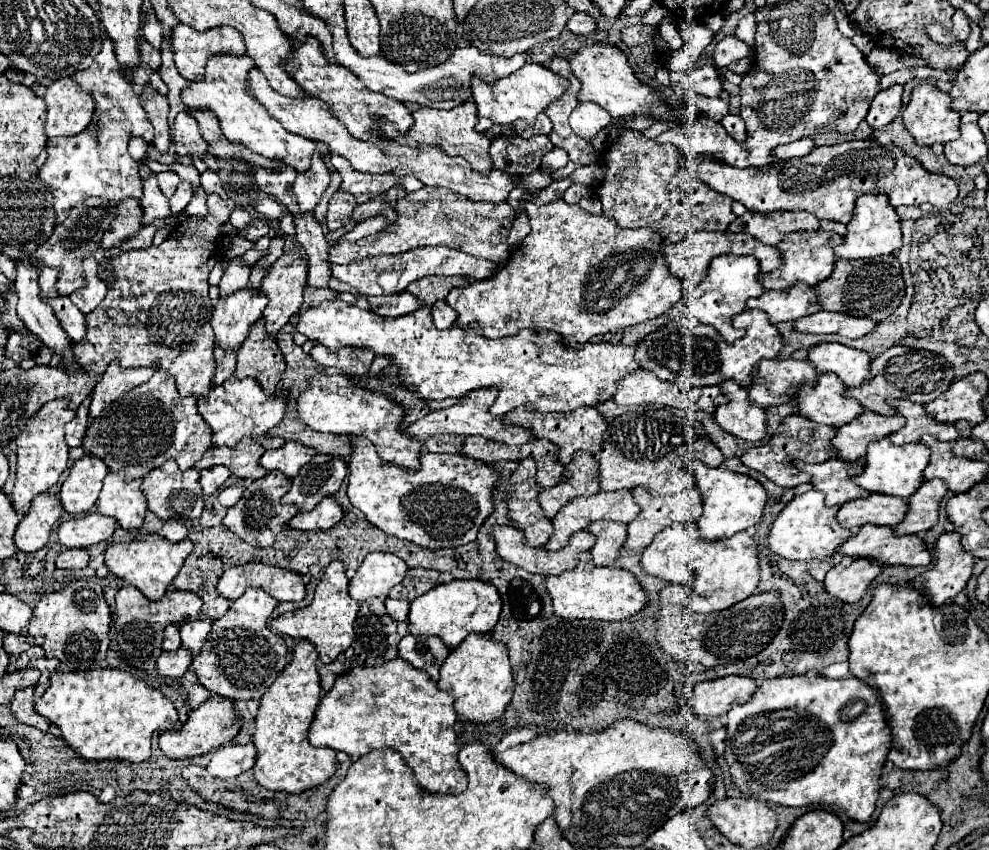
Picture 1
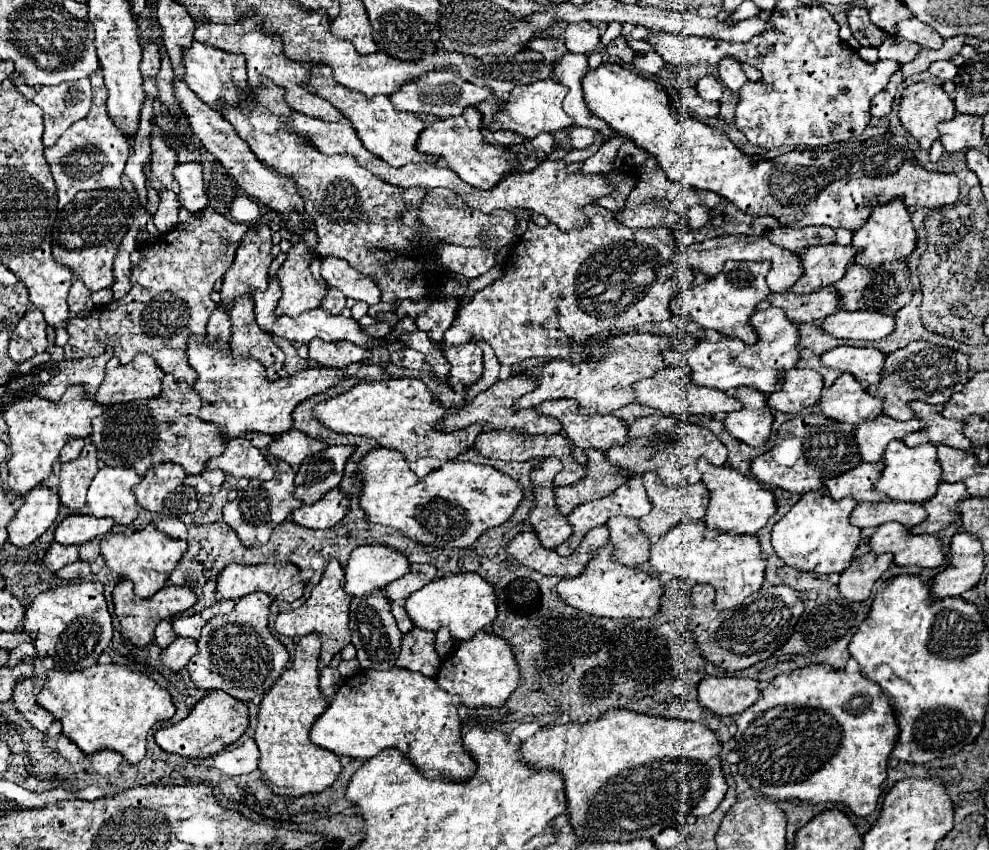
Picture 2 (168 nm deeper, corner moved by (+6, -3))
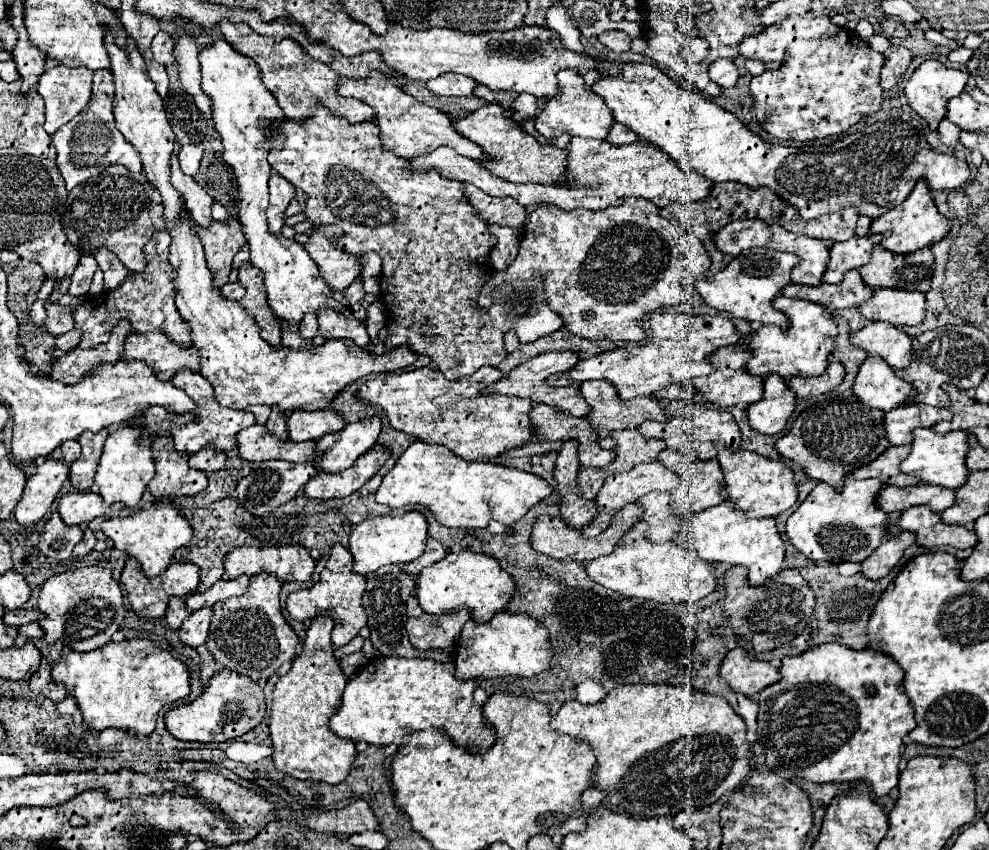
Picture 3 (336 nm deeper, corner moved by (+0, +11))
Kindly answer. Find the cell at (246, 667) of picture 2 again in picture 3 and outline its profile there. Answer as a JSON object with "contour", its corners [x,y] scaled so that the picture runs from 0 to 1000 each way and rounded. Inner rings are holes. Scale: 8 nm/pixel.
{"contour":[[[259,675],[245,701],[216,711],[208,762],[220,784],[267,805],[287,779],[299,772],[303,753],[283,720],[283,689],[285,685],[277,675]]]}

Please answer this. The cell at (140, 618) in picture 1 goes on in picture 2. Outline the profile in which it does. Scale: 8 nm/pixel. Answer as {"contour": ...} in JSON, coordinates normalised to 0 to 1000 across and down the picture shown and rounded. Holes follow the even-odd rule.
{"contour":[[[121,682],[113,694],[113,704],[115,704],[115,720],[117,720],[117,725],[121,729],[121,736],[123,736],[123,748],[138,760],[148,760],[148,758],[154,755],[156,739],[162,729],[178,727],[186,718],[190,718],[198,711],[198,699],[194,694],[190,694],[188,689],[166,689],[154,704],[148,704],[148,706],[140,704],[133,696],[133,685],[131,682]]]}

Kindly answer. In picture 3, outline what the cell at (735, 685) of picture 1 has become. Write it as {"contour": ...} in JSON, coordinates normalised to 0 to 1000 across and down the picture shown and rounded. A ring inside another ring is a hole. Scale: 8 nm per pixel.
{"contour":[[[742,762],[728,781],[728,798],[744,816],[764,821],[766,814],[789,800],[789,791],[777,779],[758,776],[752,762]]]}

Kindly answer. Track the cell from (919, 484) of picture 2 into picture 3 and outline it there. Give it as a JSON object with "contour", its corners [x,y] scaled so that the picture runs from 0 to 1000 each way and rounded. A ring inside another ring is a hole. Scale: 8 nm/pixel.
{"contour":[[[924,504],[922,508],[922,529],[916,541],[910,546],[910,555],[928,562],[932,569],[942,569],[942,572],[952,572],[952,574],[969,574],[973,567],[977,567],[979,553],[975,548],[977,532],[979,532],[979,520],[977,520],[977,508],[965,506],[957,511],[946,511],[938,504]]]}

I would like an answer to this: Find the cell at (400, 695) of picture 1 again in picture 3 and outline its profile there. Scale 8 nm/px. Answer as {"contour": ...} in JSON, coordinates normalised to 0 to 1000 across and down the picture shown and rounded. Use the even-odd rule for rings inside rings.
{"contour":[[[380,774],[368,788],[358,793],[350,812],[346,816],[346,828],[342,838],[334,845],[332,856],[342,864],[344,868],[354,868],[356,873],[370,873],[380,878],[392,878],[392,875],[404,875],[406,866],[417,864],[421,859],[441,856],[447,859],[461,878],[477,885],[487,887],[499,875],[499,859],[489,852],[487,847],[487,833],[479,831],[477,816],[481,812],[479,800],[463,800],[459,798],[459,781],[457,779],[441,779],[441,776],[427,776],[427,774]]]}

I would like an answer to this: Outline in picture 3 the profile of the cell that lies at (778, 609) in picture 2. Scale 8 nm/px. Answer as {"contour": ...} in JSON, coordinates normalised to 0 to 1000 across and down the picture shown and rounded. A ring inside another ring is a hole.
{"contour":[[[740,666],[730,682],[734,694],[732,701],[732,725],[738,732],[738,739],[746,751],[752,751],[760,758],[764,769],[789,762],[803,753],[821,727],[823,720],[823,696],[817,685],[809,678],[807,671],[791,671],[772,682],[766,692],[758,692],[754,687],[754,668]]]}

